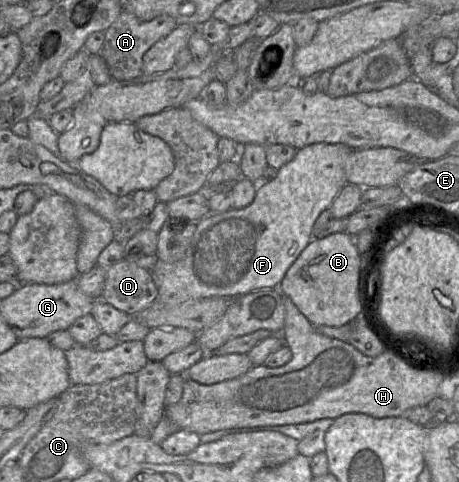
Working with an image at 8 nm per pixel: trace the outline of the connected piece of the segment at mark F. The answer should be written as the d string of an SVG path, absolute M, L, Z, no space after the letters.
M315 143L297 150L295 157L278 169L275 179L267 182L260 182L253 202L242 209L231 209L223 213L210 213L196 223L196 230L191 242L186 250L184 257L174 263L158 260L151 270L152 278L158 289L157 302L169 306L177 306L193 300L212 298L212 297L241 297L247 293L262 290L278 288L281 280L285 276L289 267L298 258L300 253L312 240L312 227L318 216L326 209L329 209L334 199L338 196L342 188L347 184L344 166L348 155L352 149L343 144Z

